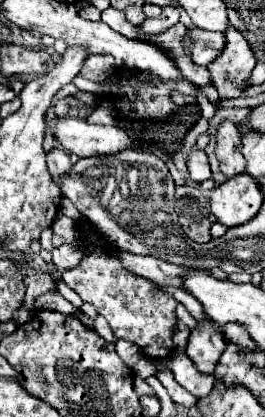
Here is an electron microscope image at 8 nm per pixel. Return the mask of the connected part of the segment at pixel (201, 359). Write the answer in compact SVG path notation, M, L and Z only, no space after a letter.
M210 320L198 322L198 326L192 330L186 354L202 374L214 374L214 366L218 364L218 358L222 356L222 350L226 350L226 342L222 334L218 334Z

